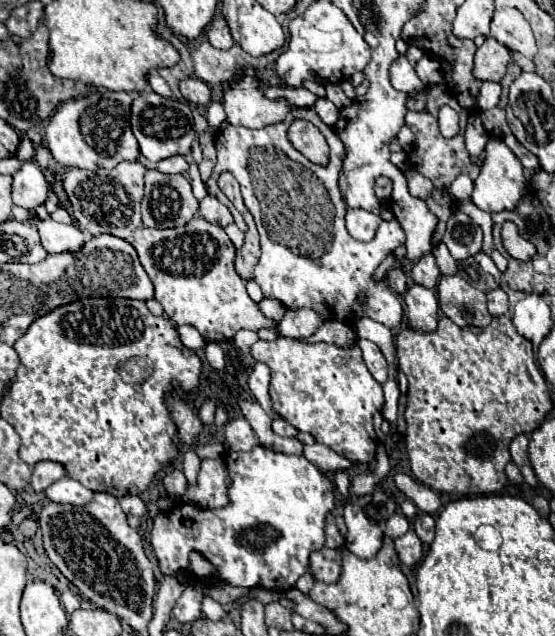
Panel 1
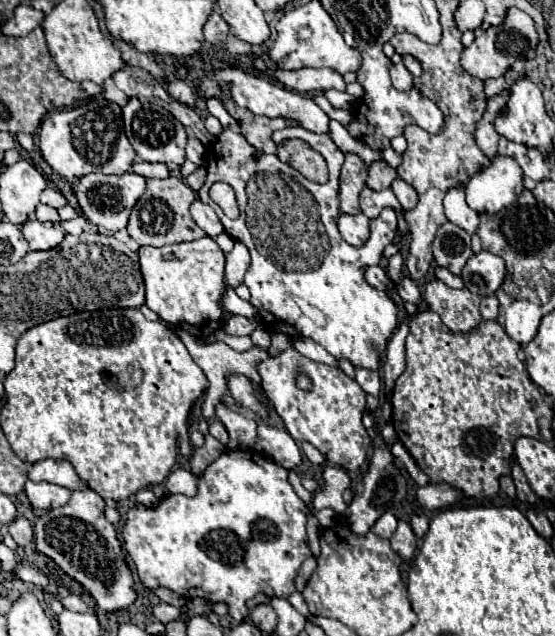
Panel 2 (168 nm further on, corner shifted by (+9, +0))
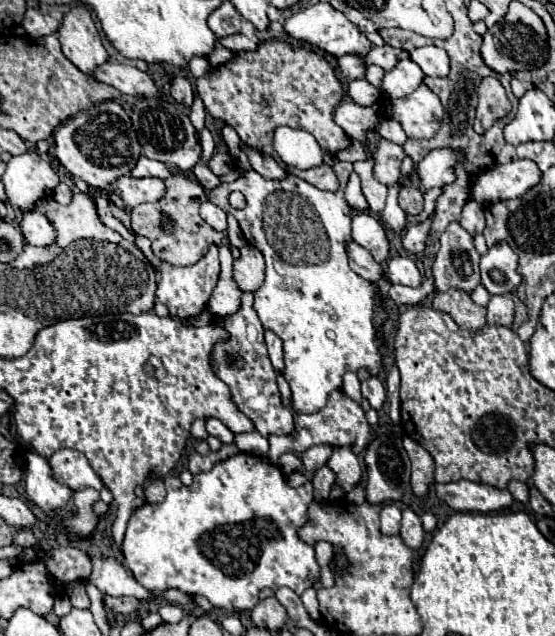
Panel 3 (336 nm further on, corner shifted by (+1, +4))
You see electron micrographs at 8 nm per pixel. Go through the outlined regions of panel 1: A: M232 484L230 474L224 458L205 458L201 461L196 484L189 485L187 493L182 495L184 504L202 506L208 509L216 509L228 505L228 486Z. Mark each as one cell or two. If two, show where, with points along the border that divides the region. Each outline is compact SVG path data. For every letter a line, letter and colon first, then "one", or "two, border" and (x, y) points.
A: one

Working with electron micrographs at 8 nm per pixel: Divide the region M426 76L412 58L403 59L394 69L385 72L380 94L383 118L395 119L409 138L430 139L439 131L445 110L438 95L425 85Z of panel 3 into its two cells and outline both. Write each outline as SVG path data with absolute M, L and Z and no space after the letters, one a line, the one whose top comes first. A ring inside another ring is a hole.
M412 58L403 59L394 69L385 72L380 94L390 99L408 97L409 93L415 91L425 78L425 73L417 63L412 61Z
M420 84L408 97L382 97L383 118L395 119L409 138L430 139L439 131L445 110L438 95Z

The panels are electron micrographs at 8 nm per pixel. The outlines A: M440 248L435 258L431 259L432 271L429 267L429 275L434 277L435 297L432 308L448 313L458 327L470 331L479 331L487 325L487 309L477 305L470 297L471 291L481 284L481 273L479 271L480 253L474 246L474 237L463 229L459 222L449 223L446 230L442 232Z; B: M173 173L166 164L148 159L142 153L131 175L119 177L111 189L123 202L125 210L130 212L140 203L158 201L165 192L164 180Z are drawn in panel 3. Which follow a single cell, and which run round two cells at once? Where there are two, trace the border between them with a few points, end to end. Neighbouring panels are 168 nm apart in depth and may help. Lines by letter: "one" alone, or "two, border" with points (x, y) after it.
A: two, border (435, 292), (445, 291), (450, 287), (457, 287), (462, 288), (469, 294)
B: two, border (130, 176), (154, 176), (163, 180)

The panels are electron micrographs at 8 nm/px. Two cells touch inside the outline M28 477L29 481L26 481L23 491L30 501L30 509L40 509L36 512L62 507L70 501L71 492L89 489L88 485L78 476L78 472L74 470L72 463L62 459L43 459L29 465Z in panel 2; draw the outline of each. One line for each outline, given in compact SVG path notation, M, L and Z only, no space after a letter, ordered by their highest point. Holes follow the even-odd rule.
M43 459L29 465L28 477L31 481L60 485L70 492L89 489L74 470L72 463L62 459Z
M26 481L24 490L28 497L30 509L40 509L36 512L57 509L66 505L71 499L69 489L53 483Z

